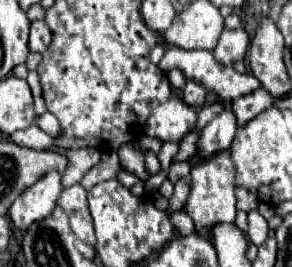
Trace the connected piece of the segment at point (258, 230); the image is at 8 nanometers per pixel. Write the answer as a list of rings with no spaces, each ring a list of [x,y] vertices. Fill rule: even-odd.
[[[249,211],[249,231],[247,231],[247,237],[257,247],[269,237],[269,225],[267,225],[265,217],[259,215],[259,211]]]

